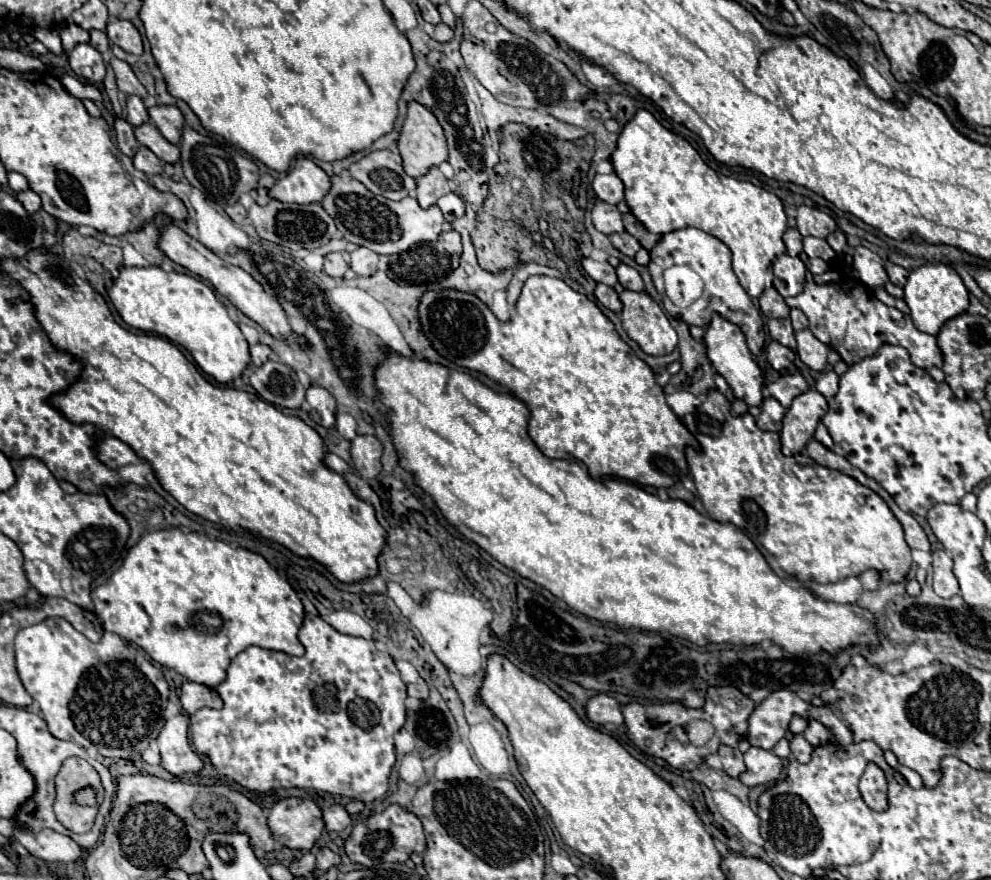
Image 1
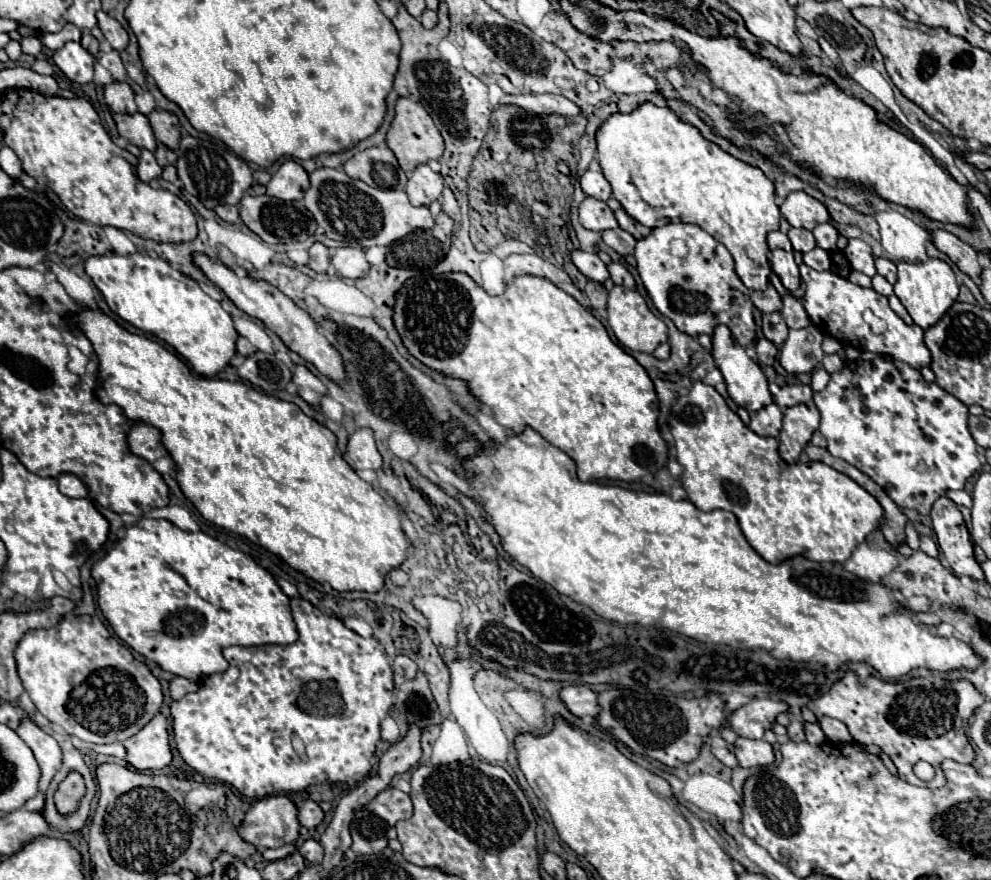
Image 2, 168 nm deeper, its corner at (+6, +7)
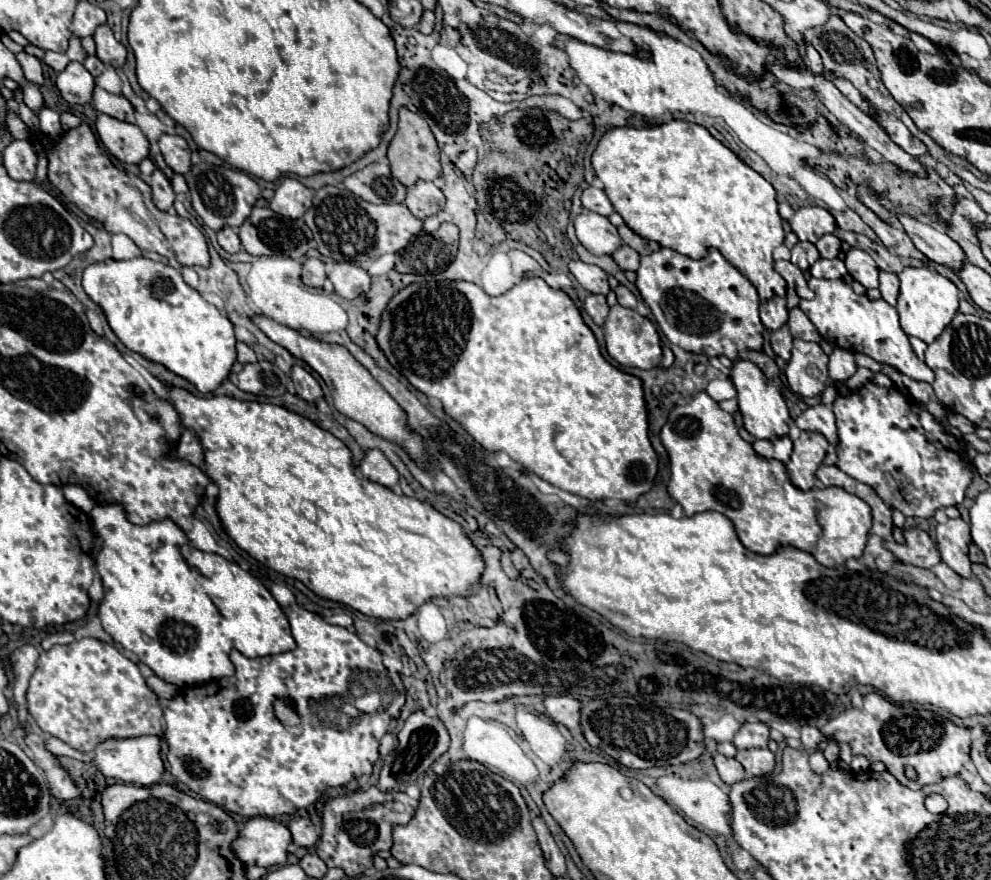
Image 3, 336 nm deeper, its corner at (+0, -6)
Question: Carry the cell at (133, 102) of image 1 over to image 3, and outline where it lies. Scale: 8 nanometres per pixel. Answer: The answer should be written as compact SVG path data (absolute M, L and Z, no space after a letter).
M100 87L94 89L94 107L104 113L104 115L110 115L114 119L120 119L120 121L128 121L128 123L134 123L136 121L136 111L132 107L132 103L124 97L124 95L112 95Z

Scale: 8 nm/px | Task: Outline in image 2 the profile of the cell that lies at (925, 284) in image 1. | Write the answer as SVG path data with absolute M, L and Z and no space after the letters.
M930 258L928 262L898 262L896 266L898 266L898 280L894 284L894 294L908 310L914 324L920 326L922 330L928 330L956 302L958 298L956 276L944 260L934 260L934 258Z

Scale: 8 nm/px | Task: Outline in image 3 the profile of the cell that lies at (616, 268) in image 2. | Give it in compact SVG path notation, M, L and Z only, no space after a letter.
M618 285L616 289L616 297L618 297L618 303L620 305L624 305L624 307L630 307L630 309L636 309L636 305L638 305L638 299L636 299L636 295L628 289L628 287L624 287L624 285Z

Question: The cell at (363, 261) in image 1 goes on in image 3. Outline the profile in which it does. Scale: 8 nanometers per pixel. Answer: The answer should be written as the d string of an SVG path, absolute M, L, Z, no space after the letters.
M340 261L340 263L334 263L332 269L330 269L330 275L328 279L334 283L334 289L338 295L346 297L346 299L354 299L354 297L360 297L364 293L368 293L370 289L370 275L354 265L354 263L348 263L348 261Z

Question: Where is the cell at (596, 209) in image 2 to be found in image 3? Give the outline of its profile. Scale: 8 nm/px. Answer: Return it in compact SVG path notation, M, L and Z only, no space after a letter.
M582 211L574 219L576 235L580 243L596 255L612 255L616 249L620 249L622 241L618 235L618 229L602 215L594 211Z

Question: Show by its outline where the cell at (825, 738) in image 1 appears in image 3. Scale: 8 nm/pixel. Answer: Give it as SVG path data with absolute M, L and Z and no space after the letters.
M816 749L816 751L810 755L810 767L812 767L816 773L824 773L824 771L830 767L820 749Z

